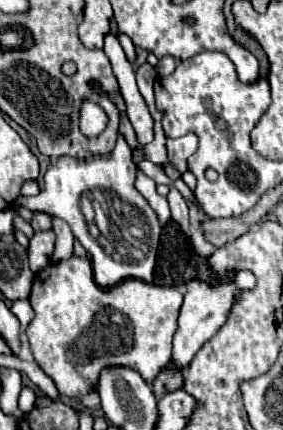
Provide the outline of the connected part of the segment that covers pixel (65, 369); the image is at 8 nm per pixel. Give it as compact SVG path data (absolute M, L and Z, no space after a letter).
M72 255L66 261L50 263L34 277L30 305L36 315L26 327L30 351L40 369L54 381L62 397L82 399L86 393L96 389L100 373L110 367L130 367L138 371L148 385L152 385L158 373L164 371L170 363L172 337L178 329L176 321L180 315L182 299L184 297L176 287L160 287L140 279L126 279L112 289L102 289L94 281L90 261L86 257Z

